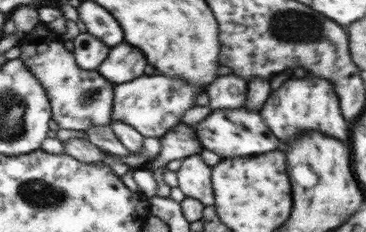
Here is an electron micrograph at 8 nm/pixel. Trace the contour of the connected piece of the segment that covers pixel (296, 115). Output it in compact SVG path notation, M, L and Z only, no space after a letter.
M296 72L291 79L293 81L285 81L277 91L273 91L260 108L263 121L271 125L271 133L275 133L275 137L279 137L279 141L283 143L293 141L287 137L297 137L299 131L319 131L331 137L339 137L339 141L345 141L349 137L349 127L342 117L341 107L337 107L338 97L331 82L311 76L311 73Z

